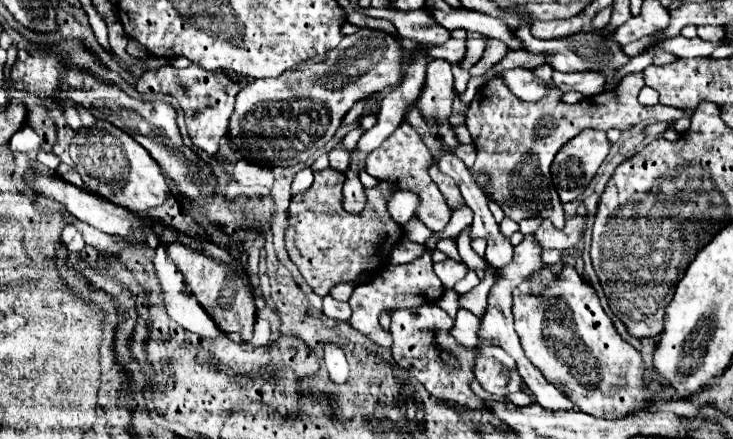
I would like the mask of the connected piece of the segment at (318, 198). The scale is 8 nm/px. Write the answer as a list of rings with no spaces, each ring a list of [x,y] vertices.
[[[332,169],[314,173],[314,183],[308,191],[292,197],[288,209],[288,227],[284,231],[286,249],[290,261],[298,267],[306,283],[320,297],[326,297],[328,291],[346,281],[358,279],[360,273],[376,273],[388,263],[392,247],[400,241],[402,229],[394,223],[386,211],[388,199],[396,189],[388,183],[378,183],[374,189],[366,189],[368,203],[360,215],[350,215],[342,209],[342,183],[344,175]]]

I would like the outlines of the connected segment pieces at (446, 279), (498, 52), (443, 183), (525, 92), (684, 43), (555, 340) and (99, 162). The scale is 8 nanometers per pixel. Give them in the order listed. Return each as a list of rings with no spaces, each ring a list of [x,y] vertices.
[[[446,259],[446,261],[434,265],[434,273],[442,281],[444,289],[452,289],[454,283],[458,283],[468,273],[468,267],[462,265],[462,263],[456,263],[452,259]]]
[[[488,39],[486,41],[486,49],[484,49],[484,55],[482,59],[470,69],[470,75],[484,75],[494,63],[498,63],[508,51],[508,45],[502,43],[502,41],[496,41],[496,39]]]
[[[432,165],[428,173],[430,173],[432,181],[438,185],[438,189],[442,191],[442,195],[444,195],[444,199],[446,199],[446,203],[448,203],[448,207],[450,207],[452,211],[456,211],[458,207],[464,205],[464,199],[462,199],[462,195],[460,195],[458,183],[456,183],[452,177],[444,175],[436,165]]]
[[[525,68],[503,71],[502,78],[510,91],[523,101],[536,102],[548,93],[541,91],[541,83],[537,77]]]
[[[678,35],[674,39],[666,39],[666,41],[658,43],[658,47],[668,49],[676,57],[694,57],[694,55],[710,57],[710,53],[714,51],[714,47],[710,47],[710,43],[706,43],[702,39],[686,39],[682,35]]]
[[[564,265],[558,273],[558,279],[542,295],[520,293],[516,289],[512,301],[516,333],[520,337],[526,357],[558,391],[568,393],[580,411],[586,411],[588,415],[594,415],[598,419],[624,419],[626,413],[648,407],[650,395],[658,397],[662,393],[662,387],[658,383],[644,383],[644,363],[640,351],[636,351],[618,335],[610,317],[600,305],[596,289],[584,277],[580,277],[572,265]]]
[[[78,131],[70,143],[70,157],[80,173],[84,185],[108,199],[114,205],[120,205],[130,211],[148,211],[152,207],[162,205],[172,197],[172,189],[168,187],[160,165],[150,157],[150,153],[140,147],[128,133],[116,131],[112,135],[100,131]]]

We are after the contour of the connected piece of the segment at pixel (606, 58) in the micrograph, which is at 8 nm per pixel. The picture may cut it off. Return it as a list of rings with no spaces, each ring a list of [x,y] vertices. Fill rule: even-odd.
[[[520,25],[516,31],[518,39],[522,41],[524,49],[528,53],[542,53],[546,55],[546,65],[550,65],[554,71],[562,71],[562,73],[574,73],[574,71],[602,71],[606,75],[606,91],[614,91],[616,83],[612,83],[612,75],[614,69],[622,67],[628,63],[628,57],[620,51],[618,43],[614,39],[604,39],[598,33],[590,33],[590,31],[580,31],[576,35],[570,35],[566,39],[552,39],[552,41],[540,41],[536,37],[532,37],[530,33],[530,25]]]

